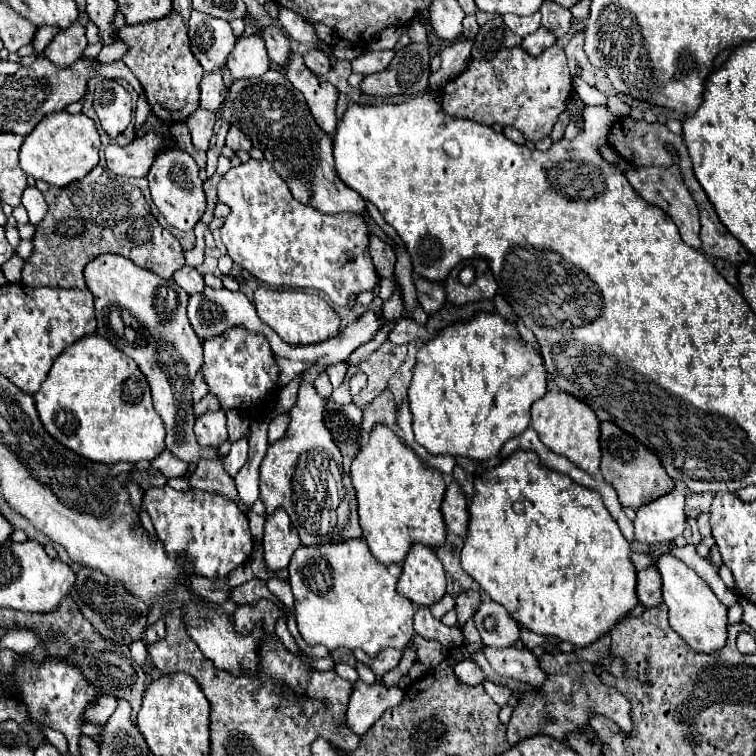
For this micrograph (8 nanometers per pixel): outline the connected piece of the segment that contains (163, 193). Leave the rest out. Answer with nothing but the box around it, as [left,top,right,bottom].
[146,150,206,232]

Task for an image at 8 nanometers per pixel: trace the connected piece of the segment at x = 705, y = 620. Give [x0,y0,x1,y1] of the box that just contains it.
[656,554,728,654]

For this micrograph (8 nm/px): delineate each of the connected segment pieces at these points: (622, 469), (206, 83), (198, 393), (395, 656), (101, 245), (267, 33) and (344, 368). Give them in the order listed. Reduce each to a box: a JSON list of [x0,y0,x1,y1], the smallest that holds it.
[[600,422,674,510],[200,72,226,110],[192,374,208,402],[354,648,402,678],[22,164,184,288],[262,26,290,66],[326,362,348,388]]

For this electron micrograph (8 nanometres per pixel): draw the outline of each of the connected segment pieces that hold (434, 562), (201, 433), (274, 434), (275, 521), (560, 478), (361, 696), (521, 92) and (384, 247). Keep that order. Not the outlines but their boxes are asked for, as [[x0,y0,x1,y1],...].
[[398,544,446,606],[194,412,228,446],[270,412,288,444],[262,508,300,572],[460,450,638,646],[346,680,404,736],[442,44,572,142],[368,234,396,278]]

